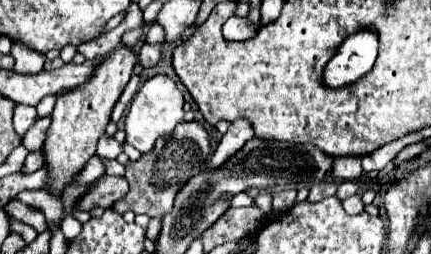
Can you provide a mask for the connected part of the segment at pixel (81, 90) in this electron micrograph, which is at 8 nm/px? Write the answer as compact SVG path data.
M118 46L116 50L112 50L110 54L104 56L104 60L98 64L94 76L86 84L76 86L76 88L68 90L66 94L58 96L54 112L50 116L52 124L50 124L48 136L42 146L44 166L48 168L48 178L46 178L44 190L48 190L54 196L60 196L64 192L64 188L72 182L72 178L96 154L96 144L98 144L100 136L104 134L106 124L110 122L110 114L112 114L116 100L120 98L122 90L126 88L126 84L132 76L134 64L136 64L134 52L126 46Z

